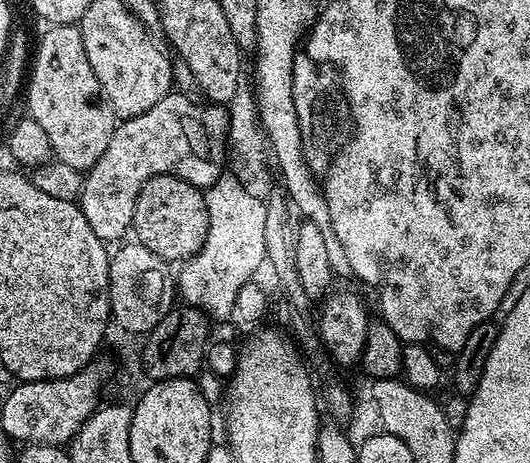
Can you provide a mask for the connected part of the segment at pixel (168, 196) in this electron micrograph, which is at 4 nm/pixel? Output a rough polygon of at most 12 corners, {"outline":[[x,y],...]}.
{"outline":[[167,173],[138,191],[135,240],[183,263],[206,243],[206,199]]}

